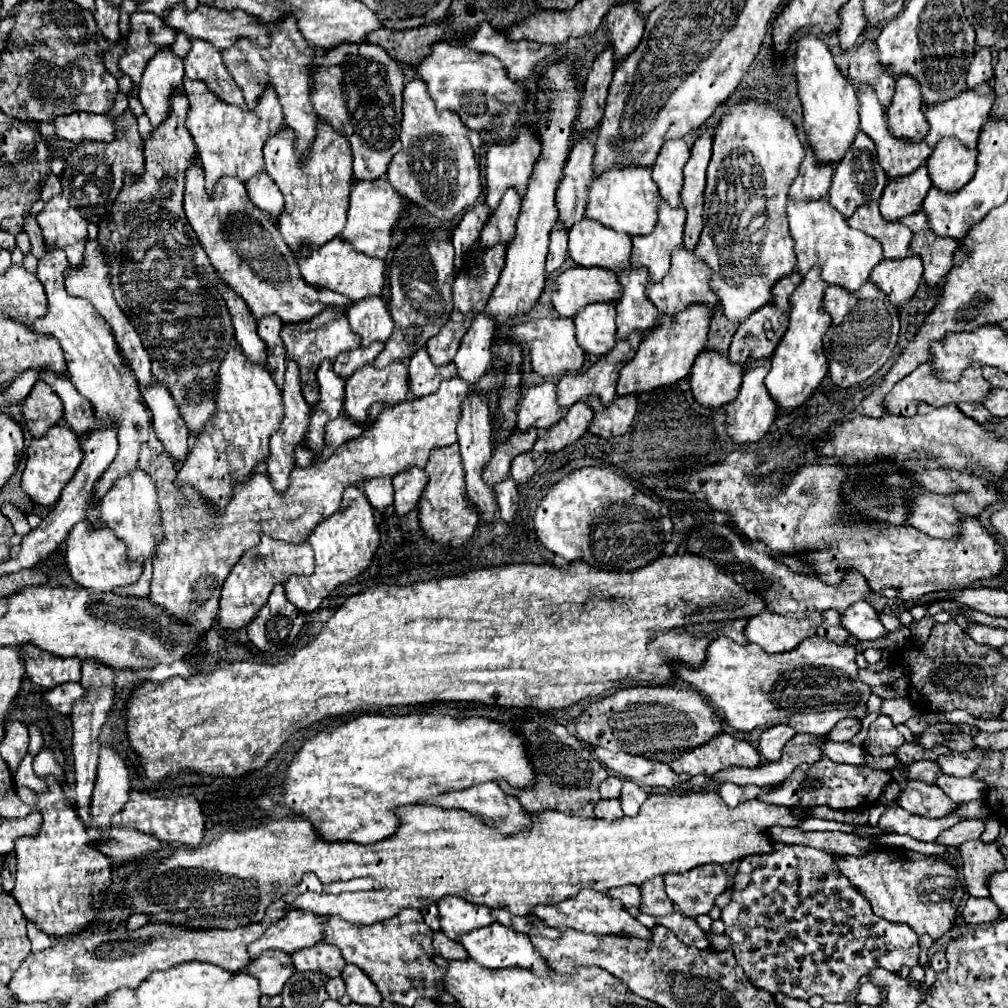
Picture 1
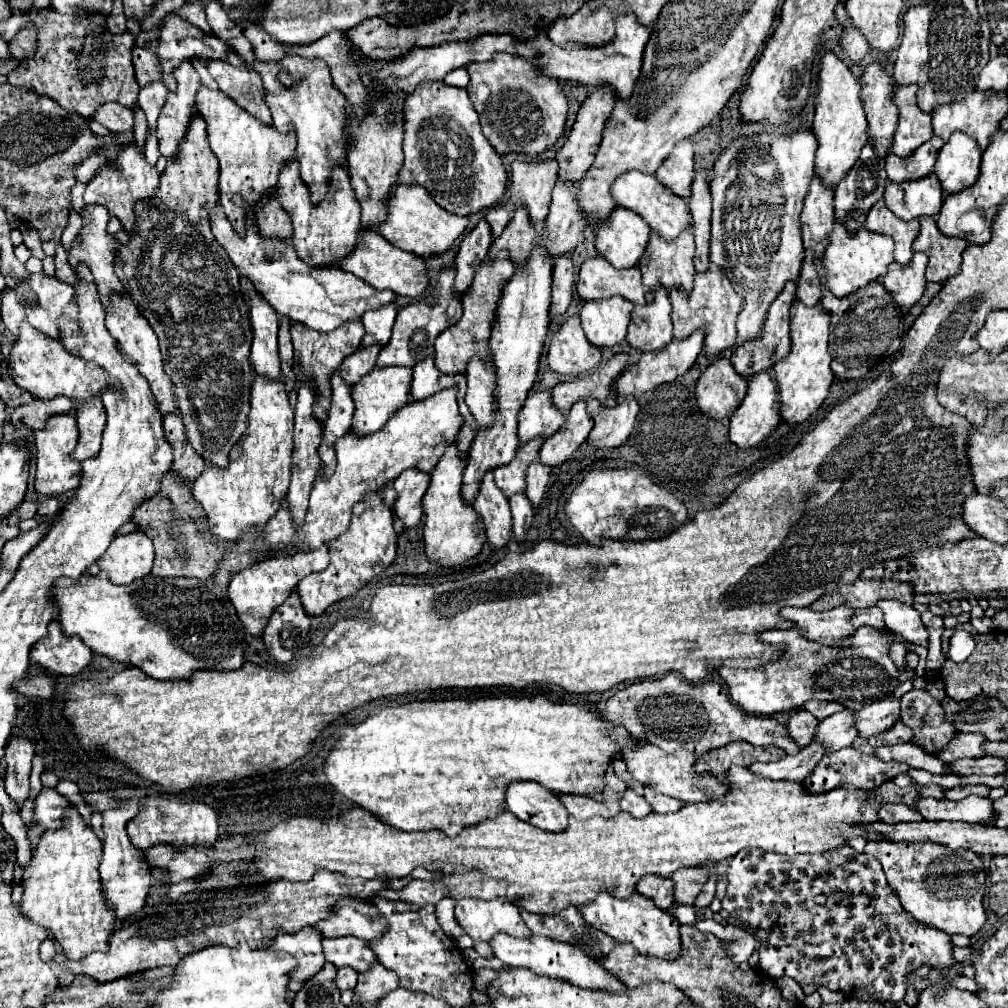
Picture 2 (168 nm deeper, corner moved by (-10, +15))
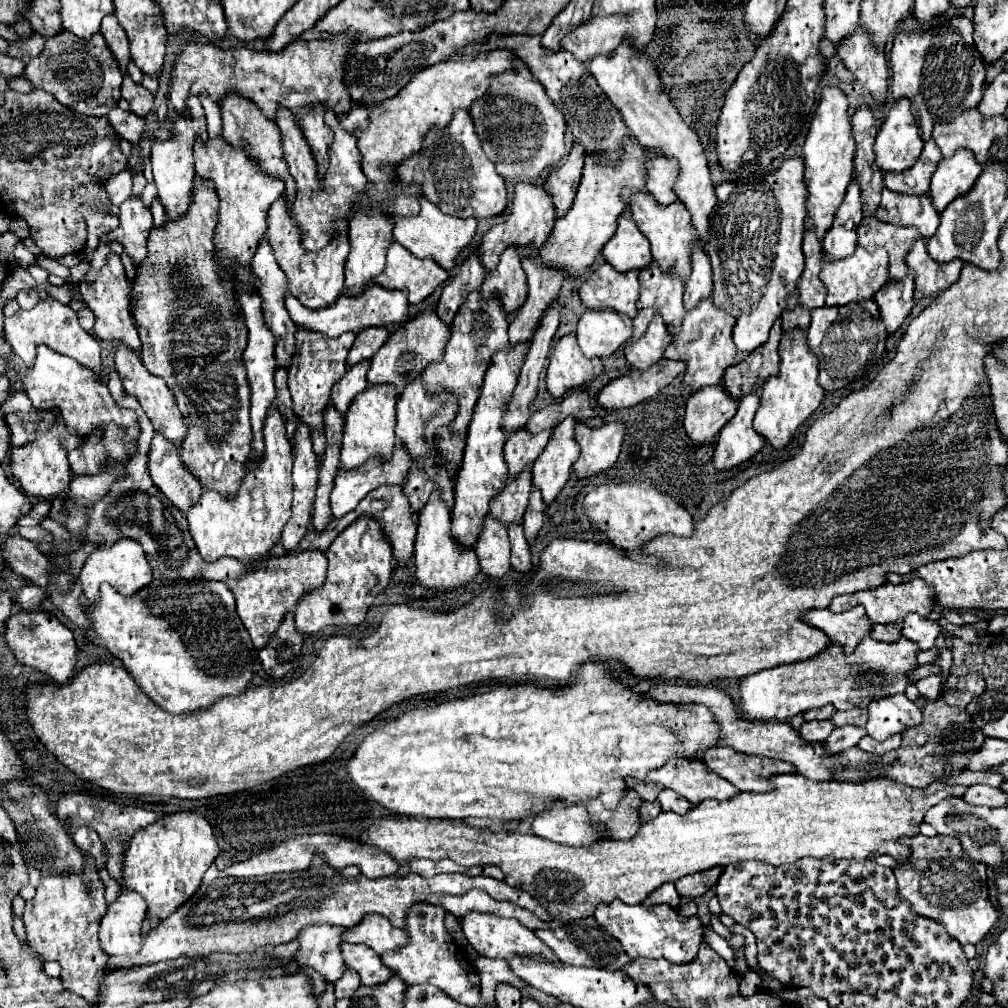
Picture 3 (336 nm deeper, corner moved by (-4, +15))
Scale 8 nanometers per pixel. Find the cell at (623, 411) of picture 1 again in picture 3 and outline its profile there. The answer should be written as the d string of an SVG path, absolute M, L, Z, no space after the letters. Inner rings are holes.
M614 420L598 428L590 428L584 422L576 422L576 442L580 444L580 458L572 470L578 478L608 470L618 454L624 440L624 420Z

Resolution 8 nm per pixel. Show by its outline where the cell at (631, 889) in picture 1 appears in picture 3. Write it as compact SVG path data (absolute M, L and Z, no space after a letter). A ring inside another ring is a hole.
M664 884L662 888L656 888L654 892L652 892L654 896L658 896L656 898L656 902L664 902L664 904L668 904L668 906L678 906L678 902L680 902L680 896L678 896L678 892L676 892L676 888L674 888L674 884Z

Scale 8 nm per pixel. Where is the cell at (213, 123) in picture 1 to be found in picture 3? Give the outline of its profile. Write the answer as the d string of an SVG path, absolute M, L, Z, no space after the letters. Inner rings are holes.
M224 136L208 138L206 142L202 142L202 138L196 138L194 158L196 174L202 178L210 178L216 186L220 206L214 242L218 248L220 264L234 278L236 264L250 266L250 258L254 256L256 246L266 232L268 208L276 198L284 194L286 184L282 178L272 178L270 174L264 174L264 170L260 170L260 164L248 156L248 148L244 144L232 146L224 140ZM232 260L236 264L232 264Z

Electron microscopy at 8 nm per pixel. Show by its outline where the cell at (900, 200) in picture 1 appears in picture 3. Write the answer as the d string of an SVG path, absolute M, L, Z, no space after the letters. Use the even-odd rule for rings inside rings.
M888 188L882 190L882 202L876 210L876 216L896 226L916 226L924 238L934 236L940 224L940 214L936 212L928 194L908 196Z

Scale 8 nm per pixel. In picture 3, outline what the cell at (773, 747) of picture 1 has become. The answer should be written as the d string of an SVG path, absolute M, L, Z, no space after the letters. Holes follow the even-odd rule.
M812 720L804 722L798 728L798 734L806 742L824 742L832 732L832 722L830 720Z

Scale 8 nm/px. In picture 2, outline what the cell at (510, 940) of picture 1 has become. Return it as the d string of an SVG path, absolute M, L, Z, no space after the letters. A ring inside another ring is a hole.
M500 934L490 944L494 948L496 958L500 958L504 964L508 964L512 968L528 968L538 976L564 980L564 982L570 982L578 988L604 990L604 992L614 992L614 994L626 990L626 986L616 976L610 976L610 972L606 972L606 968L602 968L602 964L588 958L580 948L574 948L572 944L554 942L554 940L548 940L542 936L534 936L534 934L526 940L524 938L512 938L508 934Z

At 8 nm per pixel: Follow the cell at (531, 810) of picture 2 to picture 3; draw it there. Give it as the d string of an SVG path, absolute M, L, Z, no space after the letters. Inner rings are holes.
M562 800L544 804L544 810L532 818L532 832L558 844L592 844L592 840L606 838L590 824L584 804L566 804Z

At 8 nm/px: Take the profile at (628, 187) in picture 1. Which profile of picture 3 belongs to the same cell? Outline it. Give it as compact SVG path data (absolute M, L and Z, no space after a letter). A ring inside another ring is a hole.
M622 188L622 198L628 202L628 208L632 212L632 220L636 222L636 226L650 240L654 260L662 268L668 268L668 266L674 264L676 274L682 280L686 280L688 272L690 272L688 252L690 252L692 240L696 236L694 236L694 228L692 228L692 222L690 222L690 212L684 208L684 204L678 200L670 206L662 206L650 196L650 192L642 192L642 190L634 190L634 188Z

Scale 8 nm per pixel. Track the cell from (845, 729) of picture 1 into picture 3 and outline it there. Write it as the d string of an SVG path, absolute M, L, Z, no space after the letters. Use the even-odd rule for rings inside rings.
M904 694L888 696L868 704L866 732L874 740L886 740L892 734L900 734L906 728L920 724L922 714L912 700Z

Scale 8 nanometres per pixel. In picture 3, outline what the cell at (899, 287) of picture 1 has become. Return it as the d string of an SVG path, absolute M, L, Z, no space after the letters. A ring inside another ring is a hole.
M908 272L902 280L888 280L880 292L876 292L876 304L880 306L882 320L888 332L896 332L914 306L914 276Z

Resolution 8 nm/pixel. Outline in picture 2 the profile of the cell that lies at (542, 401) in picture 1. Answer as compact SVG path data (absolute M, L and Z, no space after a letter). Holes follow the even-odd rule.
M548 390L532 392L518 414L518 440L526 444L526 440L534 440L534 436L548 438L562 428L564 420L564 414L552 404Z

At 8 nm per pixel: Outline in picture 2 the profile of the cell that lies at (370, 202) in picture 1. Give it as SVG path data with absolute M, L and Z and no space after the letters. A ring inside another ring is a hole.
M398 184L392 190L392 196L388 198L388 220L382 222L376 230L382 234L390 244L396 248L402 248L406 252L414 252L416 256L440 256L444 254L458 236L464 234L470 220L462 216L454 216L440 208L432 196L422 186L404 186Z

